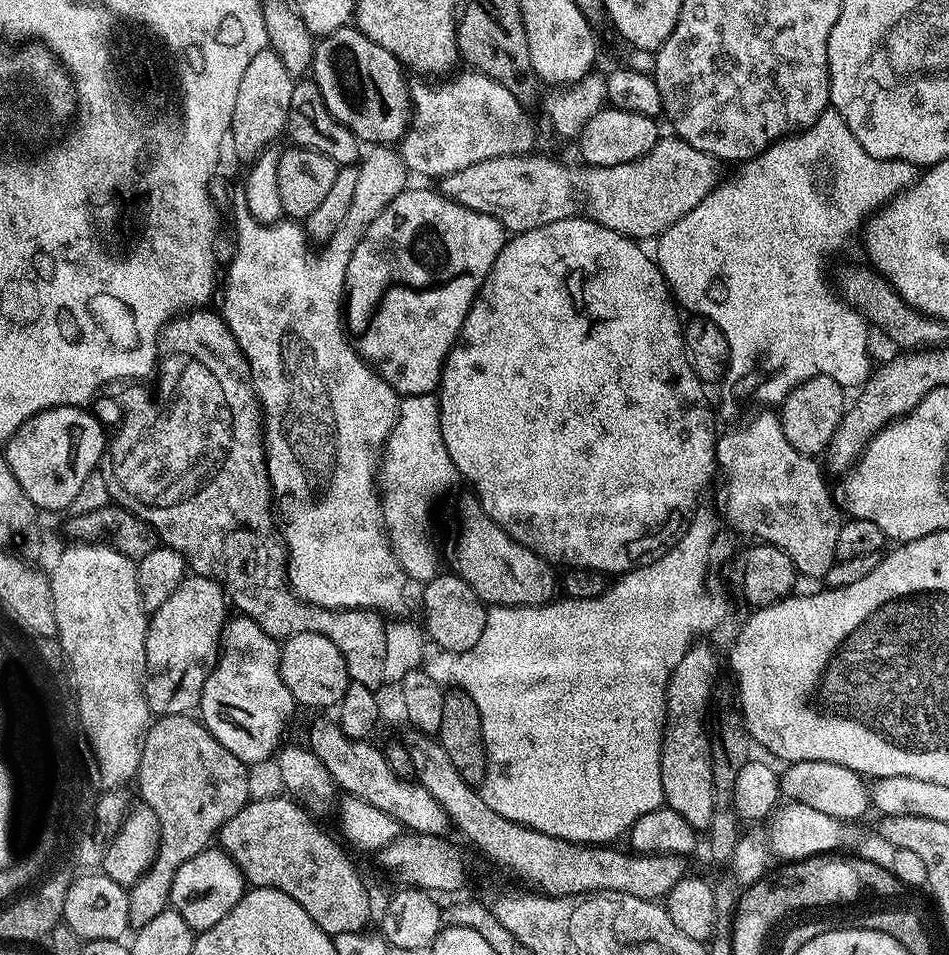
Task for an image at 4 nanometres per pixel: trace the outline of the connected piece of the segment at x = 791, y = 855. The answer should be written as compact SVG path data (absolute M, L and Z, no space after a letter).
M793 803L784 807L781 807L774 816L776 826L772 828L772 844L775 855L784 856L780 858L785 861L804 860L808 856L825 854L868 854L876 844L874 837L867 836L859 828L861 826L859 823L839 820L830 814L822 814L822 810L813 810L811 806L805 804Z

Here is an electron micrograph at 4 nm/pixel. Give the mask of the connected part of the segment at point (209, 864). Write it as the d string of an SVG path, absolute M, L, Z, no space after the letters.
M209 846L203 852L194 854L190 862L182 862L182 866L178 866L170 886L170 904L193 930L201 933L222 922L222 918L226 918L226 914L230 914L232 907L243 898L245 891L244 875L235 862L219 847Z

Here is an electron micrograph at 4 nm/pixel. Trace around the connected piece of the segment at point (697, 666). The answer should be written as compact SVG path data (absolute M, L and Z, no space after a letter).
M704 642L689 648L668 683L668 717L664 720L660 755L664 804L682 814L682 818L686 818L686 822L697 830L708 830L715 812L714 777L711 773L712 736L710 726L708 730L708 724L704 721L708 716L708 699L715 684L716 656Z

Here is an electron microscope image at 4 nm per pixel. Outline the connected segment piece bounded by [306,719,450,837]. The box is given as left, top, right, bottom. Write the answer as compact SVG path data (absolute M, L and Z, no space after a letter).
M335 719L314 721L308 728L306 747L320 759L322 766L326 766L341 793L370 802L370 806L378 806L378 810L386 810L386 814L390 814L390 818L398 818L400 825L409 833L443 837L444 831L449 830L448 816L428 790L417 782L396 777L381 749L376 749L368 740L351 740Z

